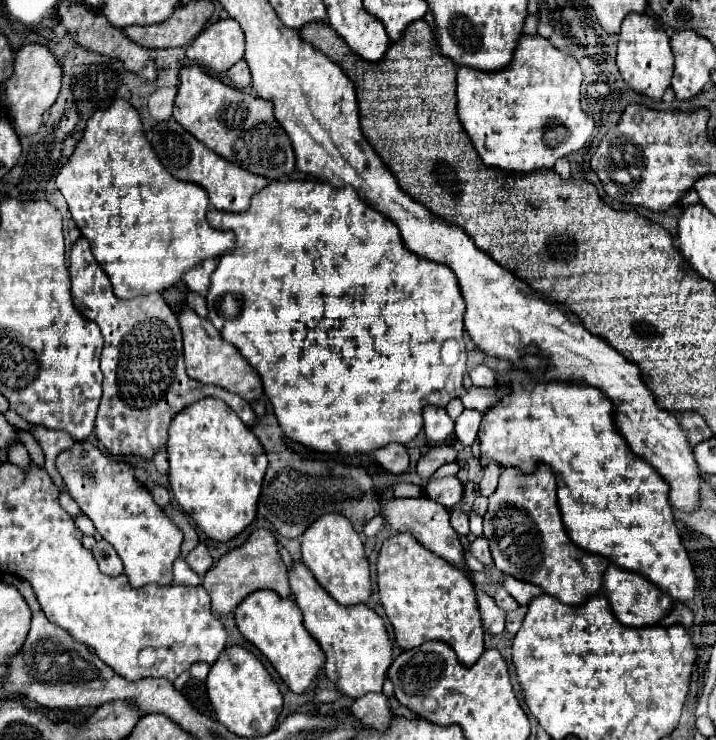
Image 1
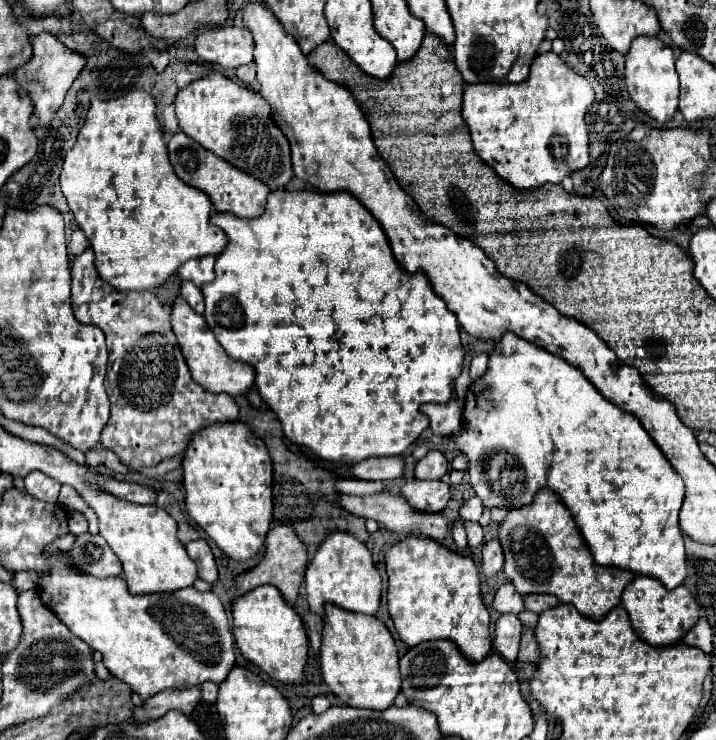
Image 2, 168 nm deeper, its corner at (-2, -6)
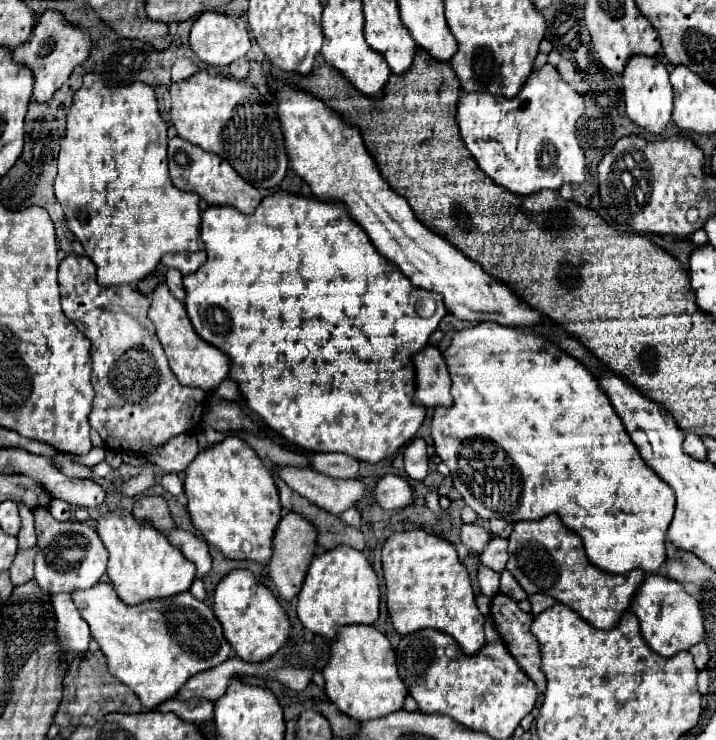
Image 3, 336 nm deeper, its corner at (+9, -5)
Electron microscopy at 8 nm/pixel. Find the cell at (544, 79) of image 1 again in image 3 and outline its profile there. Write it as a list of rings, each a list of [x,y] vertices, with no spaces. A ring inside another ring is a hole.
[[[546,64],[544,68],[540,68],[540,70],[534,70],[532,74],[530,74],[530,78],[528,78],[528,82],[524,84],[524,88],[520,90],[520,94],[516,96],[516,98],[512,98],[512,100],[508,100],[508,98],[502,98],[502,96],[492,96],[492,94],[476,94],[476,92],[472,92],[472,94],[462,94],[460,96],[460,100],[458,100],[458,126],[460,126],[460,136],[462,136],[462,140],[464,140],[464,144],[466,144],[466,148],[470,150],[470,154],[472,154],[472,158],[476,160],[476,164],[478,164],[478,168],[484,172],[484,174],[488,174],[498,186],[504,186],[504,188],[508,188],[510,192],[514,192],[514,194],[522,194],[522,196],[528,196],[528,194],[536,194],[536,192],[540,192],[540,190],[558,190],[562,184],[582,184],[584,182],[584,176],[586,176],[586,158],[584,158],[584,152],[582,152],[582,148],[580,148],[580,144],[578,144],[578,140],[576,140],[576,122],[578,122],[578,118],[584,114],[584,98],[578,94],[578,92],[574,92],[562,78],[560,78],[560,74],[558,74],[558,70],[552,66],[552,64]]]

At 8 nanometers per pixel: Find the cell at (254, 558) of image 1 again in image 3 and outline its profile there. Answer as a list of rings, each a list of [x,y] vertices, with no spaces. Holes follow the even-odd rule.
[[[288,512],[278,524],[278,530],[274,536],[274,554],[268,564],[268,576],[276,584],[278,594],[284,600],[292,600],[300,592],[300,586],[304,584],[314,552],[316,552],[316,528],[306,518],[300,518],[300,514]]]

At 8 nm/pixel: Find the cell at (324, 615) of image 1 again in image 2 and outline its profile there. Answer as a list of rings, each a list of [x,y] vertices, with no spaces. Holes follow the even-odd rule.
[[[325,603],[323,615],[321,673],[329,689],[351,707],[387,709],[401,689],[399,655],[389,629],[373,615],[351,613],[331,603]]]

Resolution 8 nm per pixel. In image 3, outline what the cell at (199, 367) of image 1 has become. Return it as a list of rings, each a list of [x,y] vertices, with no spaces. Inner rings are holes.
[[[158,284],[156,290],[152,292],[152,302],[148,310],[148,318],[156,326],[156,334],[164,346],[164,352],[170,362],[170,370],[176,374],[176,378],[184,386],[196,386],[202,390],[212,390],[218,386],[226,376],[228,376],[228,356],[222,354],[218,348],[206,344],[192,328],[190,318],[186,314],[186,308],[180,300],[172,296],[166,284]]]

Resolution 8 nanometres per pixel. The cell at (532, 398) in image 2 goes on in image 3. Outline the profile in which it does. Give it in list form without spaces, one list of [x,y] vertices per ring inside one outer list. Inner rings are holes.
[[[480,322],[476,326],[464,328],[454,334],[450,346],[444,350],[444,360],[450,368],[452,376],[452,406],[436,406],[434,420],[432,420],[432,442],[436,448],[436,454],[446,462],[450,468],[452,484],[454,488],[462,494],[464,502],[484,520],[490,518],[502,518],[506,522],[520,522],[520,520],[538,520],[542,516],[548,516],[550,512],[558,514],[564,524],[568,524],[574,534],[582,538],[584,550],[594,566],[598,566],[604,572],[610,574],[624,574],[630,572],[632,568],[640,568],[648,574],[658,572],[660,566],[666,560],[666,530],[672,522],[674,516],[674,490],[666,486],[642,460],[640,452],[636,450],[634,442],[628,438],[628,432],[624,424],[620,422],[620,416],[614,412],[610,398],[606,398],[604,390],[600,390],[598,380],[592,376],[592,372],[574,356],[566,354],[556,342],[542,334],[532,334],[532,332],[520,332],[516,328],[506,328],[496,322]]]

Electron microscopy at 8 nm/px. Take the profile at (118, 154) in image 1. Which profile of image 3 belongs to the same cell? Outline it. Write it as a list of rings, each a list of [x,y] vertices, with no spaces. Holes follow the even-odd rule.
[[[86,74],[82,88],[66,116],[66,132],[60,140],[56,198],[62,204],[68,230],[84,246],[86,256],[98,268],[102,286],[136,284],[146,278],[168,252],[196,252],[204,248],[200,240],[200,196],[178,190],[168,176],[166,120],[158,112],[152,86],[134,82],[130,86],[108,86],[98,74]]]

